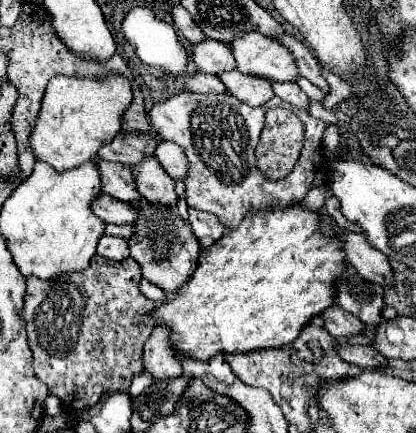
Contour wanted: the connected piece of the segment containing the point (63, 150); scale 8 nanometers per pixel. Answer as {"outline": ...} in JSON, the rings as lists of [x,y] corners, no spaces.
{"outline":[[[108,73],[104,79],[78,79],[78,77],[64,77],[64,75],[50,79],[46,87],[46,95],[42,99],[42,109],[40,109],[36,127],[30,137],[30,147],[36,159],[48,161],[56,171],[74,169],[94,159],[98,149],[120,133],[124,109],[128,109],[130,103],[132,103],[132,83],[120,77],[120,73]]]}

